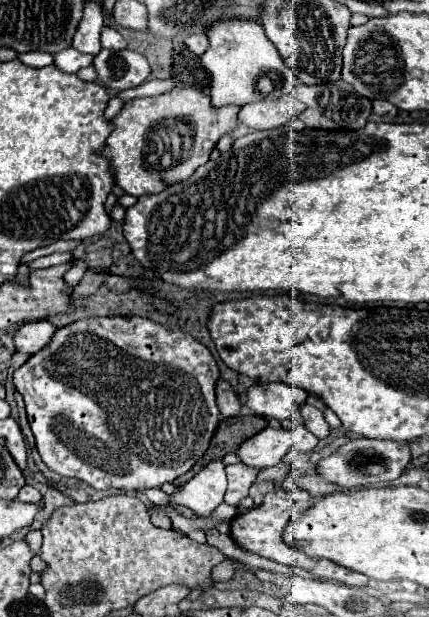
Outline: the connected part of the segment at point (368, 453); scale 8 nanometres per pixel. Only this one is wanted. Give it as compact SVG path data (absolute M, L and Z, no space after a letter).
M357 438L357 440L349 440L339 450L335 450L329 458L321 460L317 466L317 472L329 482L339 484L341 488L353 490L353 488L367 488L367 486L379 486L379 484L393 482L405 472L409 462L411 462L409 444Z

